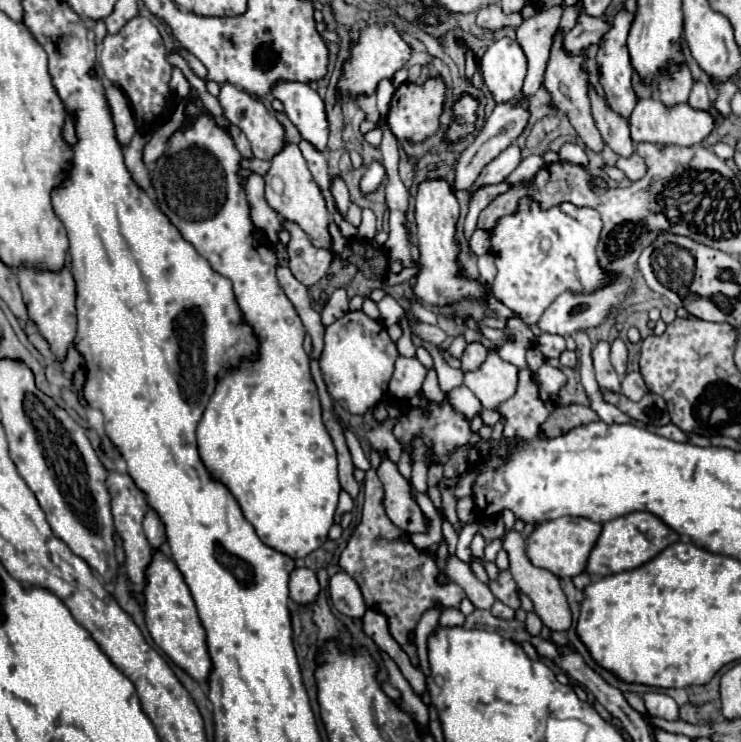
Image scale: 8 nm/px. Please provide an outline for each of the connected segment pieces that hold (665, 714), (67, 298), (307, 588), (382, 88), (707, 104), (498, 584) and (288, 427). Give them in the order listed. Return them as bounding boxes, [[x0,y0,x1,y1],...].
[[642,692,679,721],[16,266,76,362],[290,568,320,606],[376,80,394,120],[688,82,712,112],[488,570,520,610],[152,100,340,560]]

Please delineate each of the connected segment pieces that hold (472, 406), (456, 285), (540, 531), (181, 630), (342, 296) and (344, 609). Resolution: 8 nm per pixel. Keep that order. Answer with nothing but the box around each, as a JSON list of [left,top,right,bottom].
[[448,386,482,420],[414,180,488,306],[526,518,602,578],[144,552,212,682],[322,288,348,326],[330,571,366,618]]

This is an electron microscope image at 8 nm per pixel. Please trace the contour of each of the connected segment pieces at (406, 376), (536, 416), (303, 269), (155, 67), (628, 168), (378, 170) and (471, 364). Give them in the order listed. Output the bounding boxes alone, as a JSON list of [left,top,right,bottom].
[[388,356,426,400],[498,370,556,438],[282,220,334,288],[98,16,174,132],[618,152,646,180],[360,162,384,194],[460,344,488,372]]

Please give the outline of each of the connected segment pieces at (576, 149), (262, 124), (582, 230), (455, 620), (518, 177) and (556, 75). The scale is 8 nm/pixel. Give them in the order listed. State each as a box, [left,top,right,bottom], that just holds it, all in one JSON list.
[[558,144,588,166],[218,82,286,160],[490,198,614,325],[440,608,466,626],[506,154,544,184],[544,32,604,152]]

